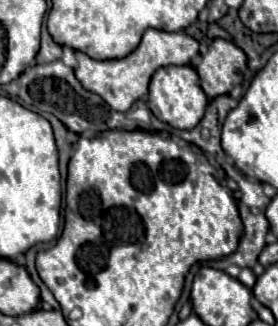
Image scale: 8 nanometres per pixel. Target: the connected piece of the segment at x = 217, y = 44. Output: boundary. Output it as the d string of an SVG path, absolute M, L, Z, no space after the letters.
M214 39L196 71L200 75L202 89L210 99L226 95L242 83L242 75L246 71L246 53L232 41Z

